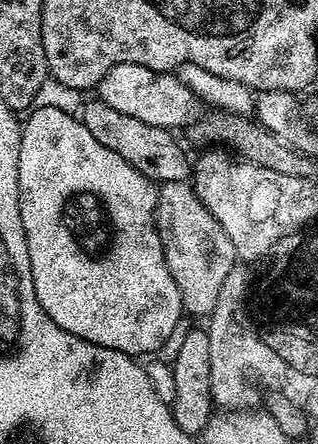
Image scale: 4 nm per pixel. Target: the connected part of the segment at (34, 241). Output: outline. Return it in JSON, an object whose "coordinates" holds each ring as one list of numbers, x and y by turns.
{"coordinates":[[43,106,40,110,32,109,30,113,26,115,25,121,22,123,21,129,23,135,21,136,21,144,19,145,19,211,21,212,21,224,23,225,23,231,25,232,25,240,27,241,27,247,29,248,29,264,31,265,31,271,33,272,33,288,35,289,35,295,37,300,41,304,43,313,50,316,53,321,59,325,62,330,68,330,70,334,75,334,79,338,82,338,84,342,92,342,98,346,107,346,110,350,120,350,123,354,130,354,132,356,140,356,139,354,151,354,154,350,159,350,167,341,171,338,171,333,179,326,179,317,184,317,185,311,183,309,183,301,181,300,181,292,177,288,177,280,171,275,171,269,167,266,167,251,165,249,165,238,159,235,159,230,155,227,155,209,160,209,161,206,161,194,157,189,156,183,152,179,147,178,140,170,135,166,129,165,127,161,123,159,117,152,113,152,109,148,105,148,105,144,101,144,93,136,93,132,89,132,89,128,85,128,85,124,78,117,75,118,71,114,66,114,59,106]]}

